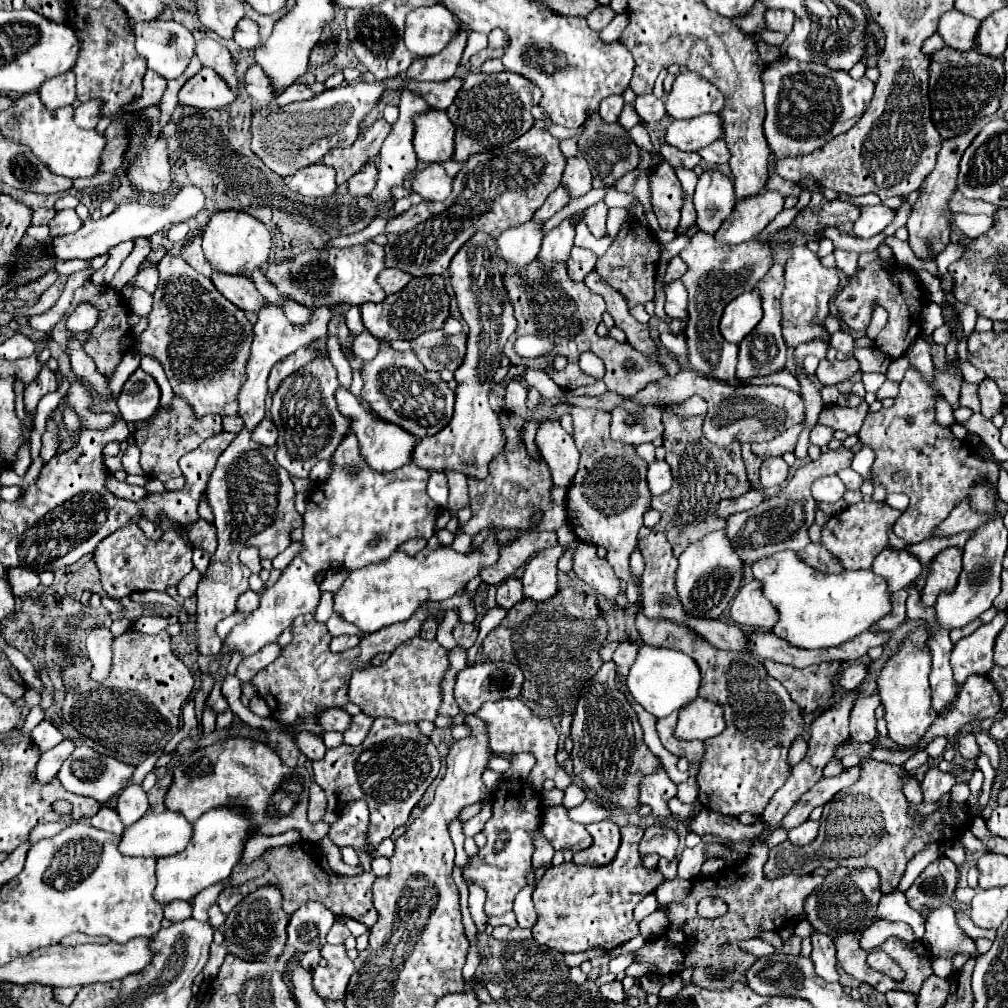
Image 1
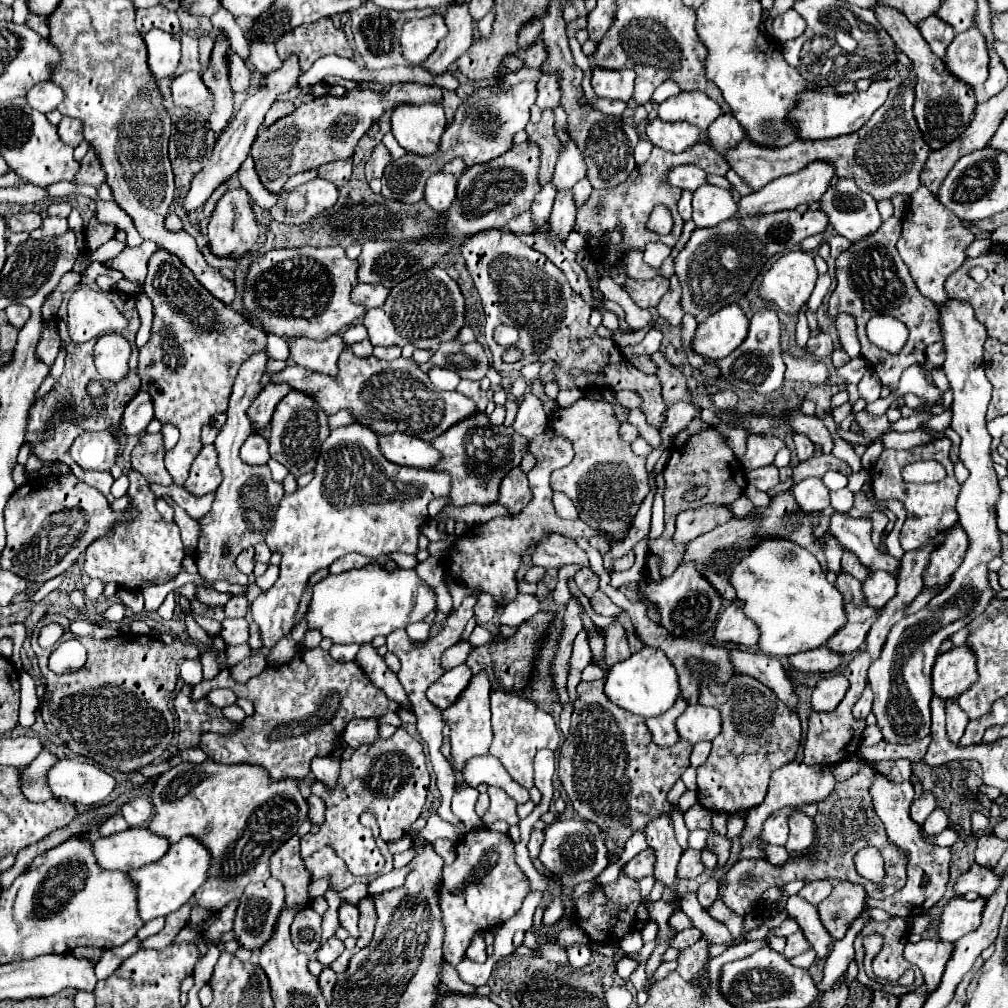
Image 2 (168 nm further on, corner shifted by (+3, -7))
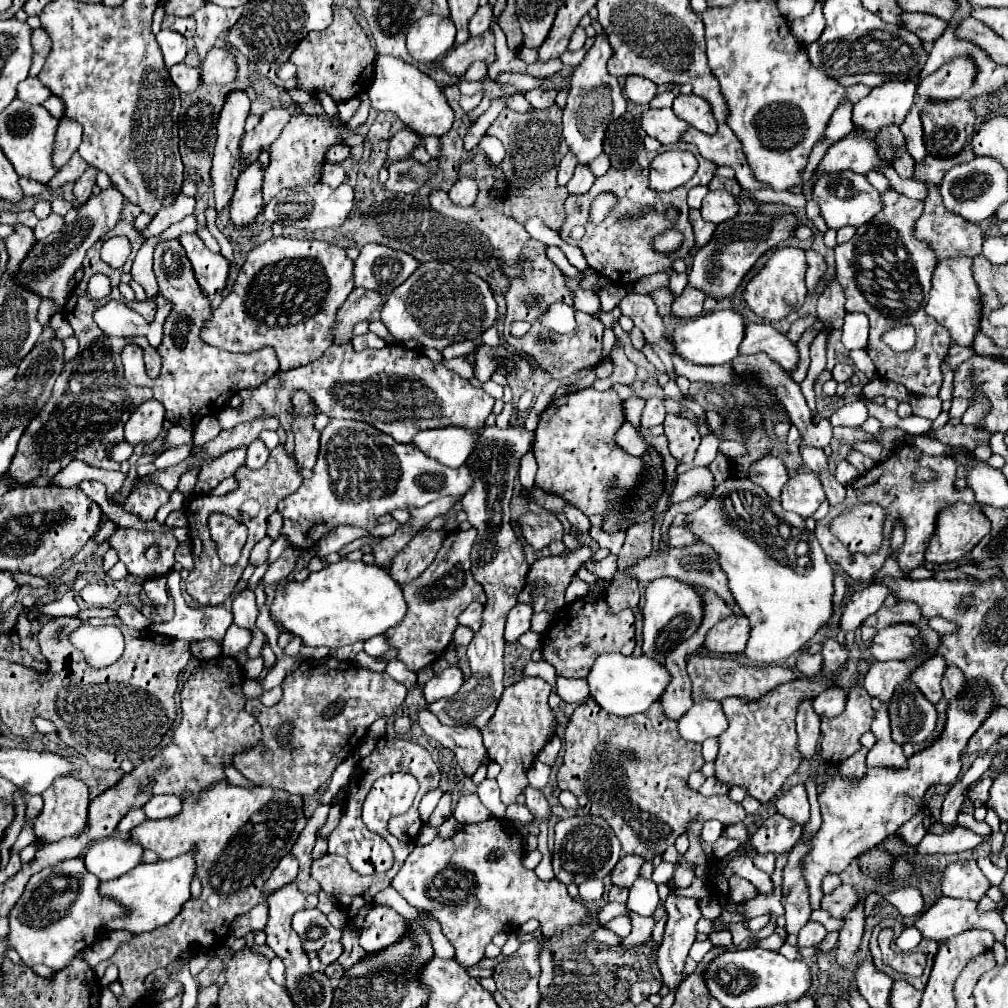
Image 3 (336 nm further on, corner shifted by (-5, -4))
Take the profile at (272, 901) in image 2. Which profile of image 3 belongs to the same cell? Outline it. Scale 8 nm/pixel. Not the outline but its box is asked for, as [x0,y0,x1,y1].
[263,854,297,900]

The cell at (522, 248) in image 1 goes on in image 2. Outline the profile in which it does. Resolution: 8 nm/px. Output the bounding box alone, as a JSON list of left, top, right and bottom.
[531,183,555,229]

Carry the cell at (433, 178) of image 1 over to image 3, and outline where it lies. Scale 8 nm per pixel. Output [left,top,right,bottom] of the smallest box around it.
[449,178,477,206]

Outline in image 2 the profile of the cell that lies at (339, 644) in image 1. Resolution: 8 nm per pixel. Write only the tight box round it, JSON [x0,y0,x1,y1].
[329,645,359,661]

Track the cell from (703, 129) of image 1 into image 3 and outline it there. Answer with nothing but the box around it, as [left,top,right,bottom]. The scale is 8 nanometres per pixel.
[641,108,687,144]

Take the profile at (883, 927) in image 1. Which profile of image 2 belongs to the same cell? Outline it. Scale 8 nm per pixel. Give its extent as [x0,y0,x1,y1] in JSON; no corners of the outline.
[905,939,953,991]

